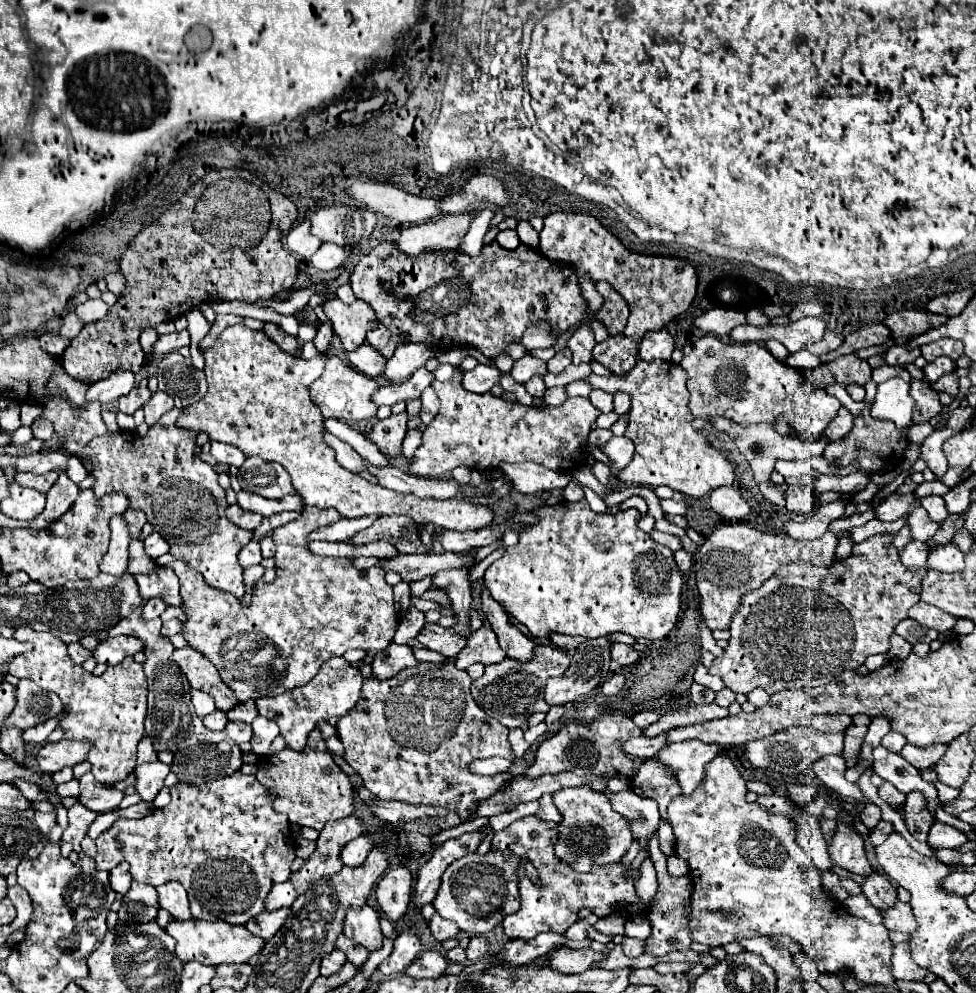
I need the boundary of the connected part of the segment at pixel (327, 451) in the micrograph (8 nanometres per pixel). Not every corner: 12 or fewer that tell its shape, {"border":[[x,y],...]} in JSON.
{"border":[[227,327],[209,391],[176,425],[281,463],[305,505],[491,523],[467,499],[401,495],[337,463],[309,385],[325,355]]}

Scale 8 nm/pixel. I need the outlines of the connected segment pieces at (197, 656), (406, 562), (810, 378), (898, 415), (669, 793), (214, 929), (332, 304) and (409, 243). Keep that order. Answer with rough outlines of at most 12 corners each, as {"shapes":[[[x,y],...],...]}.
{"shapes":[[[187,647],[171,657],[193,689],[209,693],[227,713],[239,699],[221,683],[205,655]],[[459,553],[373,559],[411,583],[441,569],[465,565]],[[855,355],[807,371],[803,379],[823,389],[871,381],[871,367]],[[901,377],[877,383],[871,417],[909,427],[913,399]],[[657,759],[633,777],[633,791],[659,803],[661,819],[681,795],[675,777]],[[171,921],[183,963],[247,963],[265,941],[245,925]],[[335,297],[323,309],[347,351],[377,327],[375,311]],[[443,215],[401,231],[407,257],[453,251],[473,219]]]}

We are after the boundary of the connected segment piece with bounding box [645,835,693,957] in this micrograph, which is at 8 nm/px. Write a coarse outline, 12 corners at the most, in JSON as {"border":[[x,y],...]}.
{"border":[[657,835],[649,841],[657,893],[645,951],[689,949],[685,901],[691,877],[669,877]]}

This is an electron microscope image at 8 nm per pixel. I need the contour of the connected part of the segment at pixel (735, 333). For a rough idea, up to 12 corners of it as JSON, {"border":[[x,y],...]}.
{"border":[[805,317],[787,325],[743,323],[731,341],[781,341],[791,353],[819,341],[825,321]]}

